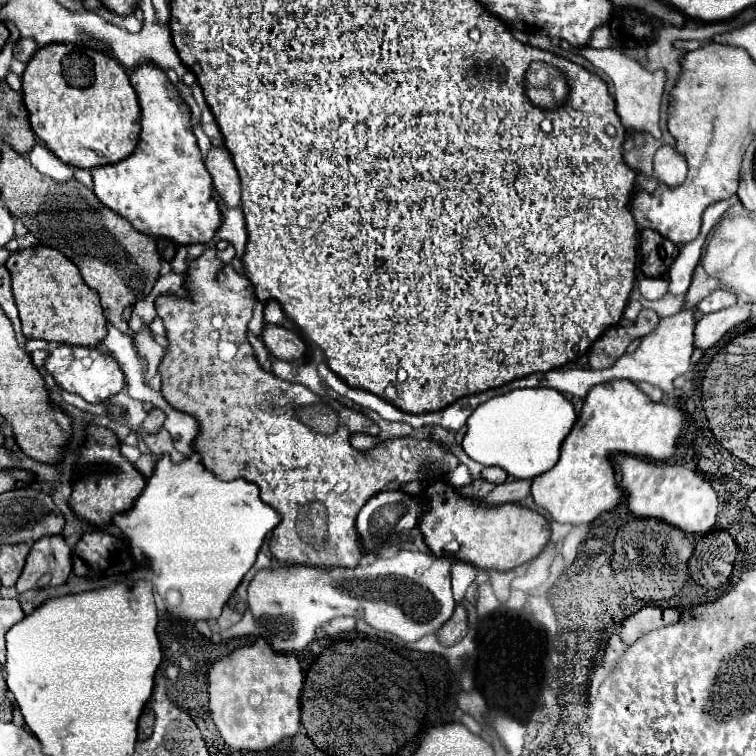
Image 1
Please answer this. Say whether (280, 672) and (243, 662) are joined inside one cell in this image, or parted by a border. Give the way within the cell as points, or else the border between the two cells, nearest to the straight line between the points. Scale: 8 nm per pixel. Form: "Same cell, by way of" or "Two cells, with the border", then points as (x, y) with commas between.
Same cell, by way of (262, 667)

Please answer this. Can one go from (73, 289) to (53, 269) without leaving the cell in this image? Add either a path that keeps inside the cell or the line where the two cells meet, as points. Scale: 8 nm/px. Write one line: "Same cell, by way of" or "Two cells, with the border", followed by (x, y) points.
Same cell, by way of (71, 291)

